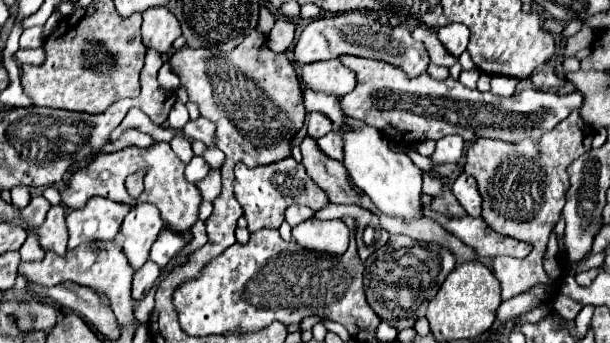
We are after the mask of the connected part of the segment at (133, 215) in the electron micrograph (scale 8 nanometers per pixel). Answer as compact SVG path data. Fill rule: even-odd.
M150 204L132 208L130 214L124 218L124 224L120 228L122 248L134 270L140 270L142 264L148 260L150 248L162 228L164 220L160 212Z

